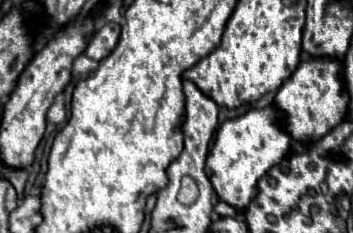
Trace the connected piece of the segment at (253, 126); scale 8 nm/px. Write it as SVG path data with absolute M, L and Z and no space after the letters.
M270 104L264 110L250 110L240 118L226 120L218 132L214 146L206 158L208 178L220 202L228 202L234 210L244 210L256 196L256 182L288 154L292 138L280 126L282 112Z

